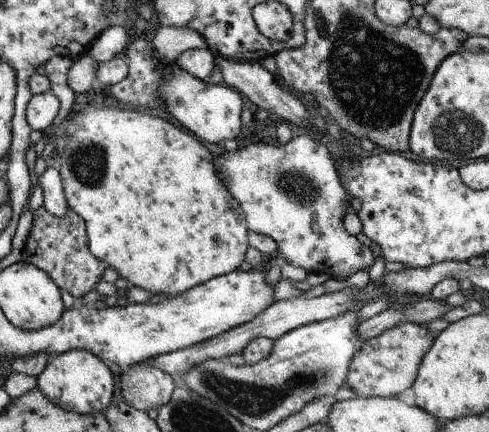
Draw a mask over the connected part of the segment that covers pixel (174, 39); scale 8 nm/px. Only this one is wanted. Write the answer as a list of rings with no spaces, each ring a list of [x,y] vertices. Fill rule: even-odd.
[[[157,26],[154,37],[150,39],[153,46],[153,57],[162,63],[170,63],[187,49],[207,49],[203,36],[192,29],[171,26]]]

